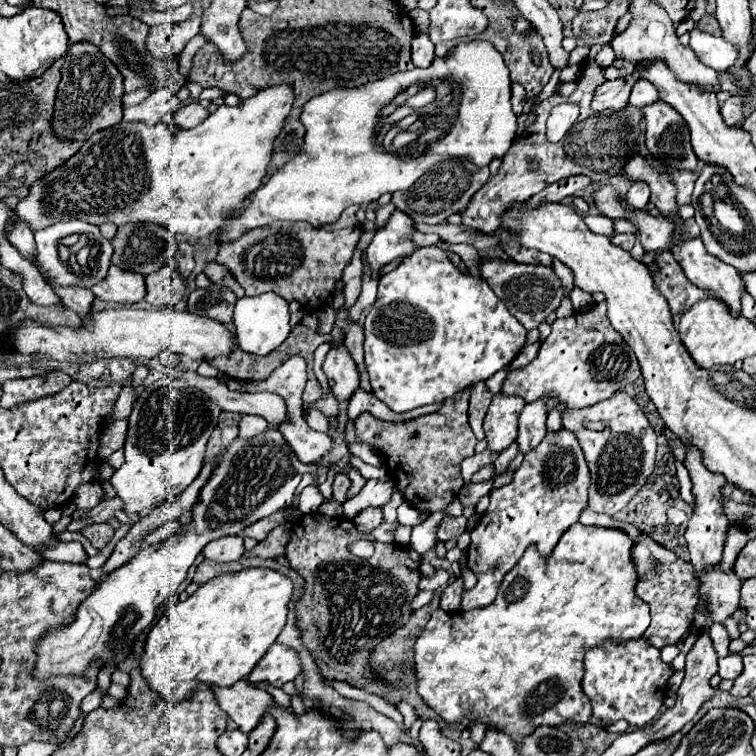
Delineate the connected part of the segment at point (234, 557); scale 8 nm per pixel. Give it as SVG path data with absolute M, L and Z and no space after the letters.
M224 537L218 541L208 543L202 549L204 559L208 561L216 561L216 563L232 563L238 561L244 553L244 545L242 545L242 537Z

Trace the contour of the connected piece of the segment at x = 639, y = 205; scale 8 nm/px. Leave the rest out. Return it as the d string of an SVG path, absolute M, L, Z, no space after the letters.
M632 183L624 201L632 209L646 209L650 203L650 187L646 183Z

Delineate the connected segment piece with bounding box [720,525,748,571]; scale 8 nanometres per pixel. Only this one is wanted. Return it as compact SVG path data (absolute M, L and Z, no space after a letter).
M730 525L728 541L726 541L726 547L724 547L724 559L720 563L724 567L724 571L732 571L732 561L736 561L736 555L744 547L746 541L748 541L748 535L744 535L744 529Z

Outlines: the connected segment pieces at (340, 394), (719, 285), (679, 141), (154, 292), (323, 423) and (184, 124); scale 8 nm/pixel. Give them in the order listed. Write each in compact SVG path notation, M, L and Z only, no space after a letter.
M344 345L332 347L326 355L326 361L322 365L322 371L330 383L332 395L338 403L348 401L354 391L358 389L358 375L356 365L352 363L352 357L348 355L348 349Z
M688 239L688 243L680 243L674 257L696 287L704 289L710 297L724 301L732 315L740 315L744 283L734 267L728 267L726 263L720 263L720 259L712 257L702 239Z
M654 101L642 109L646 117L646 147L652 155L658 155L660 161L668 167L678 169L696 169L698 159L690 145L688 127L680 113L676 113L668 103Z
M168 261L156 273L146 275L146 297L144 301L162 309L174 307L186 293L186 285L176 271L176 263Z
M310 408L309 411L304 411L303 416L312 429L319 432L327 432L329 430L328 418L321 411Z
M190 103L174 113L176 127L182 127L182 129L192 129L198 123L202 123L206 117L208 117L208 111L200 103Z

